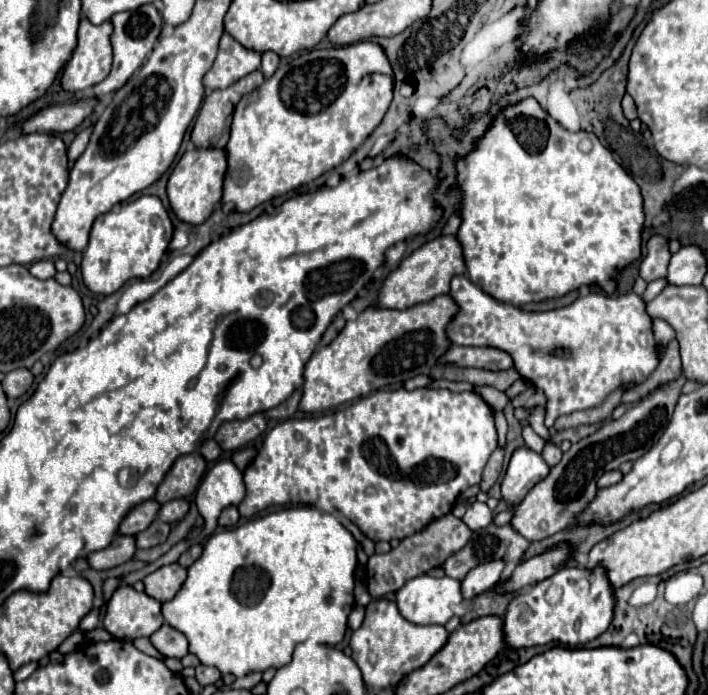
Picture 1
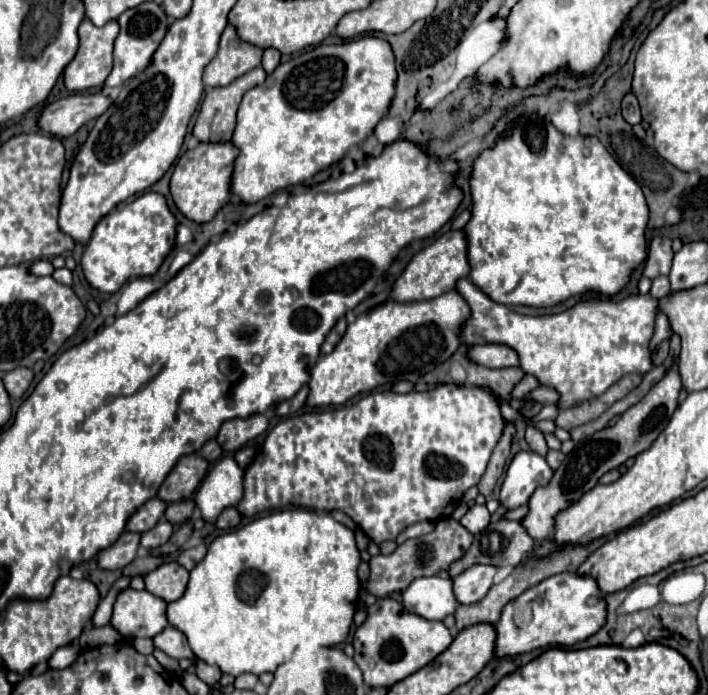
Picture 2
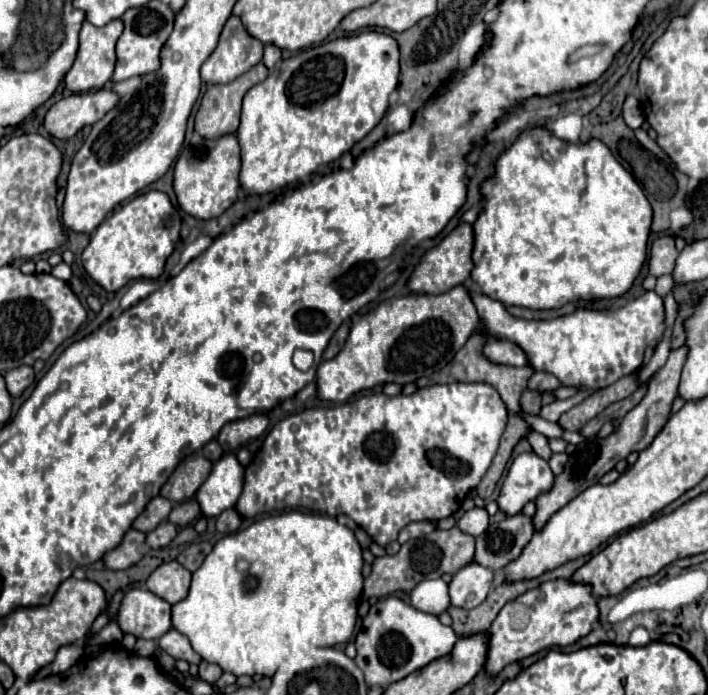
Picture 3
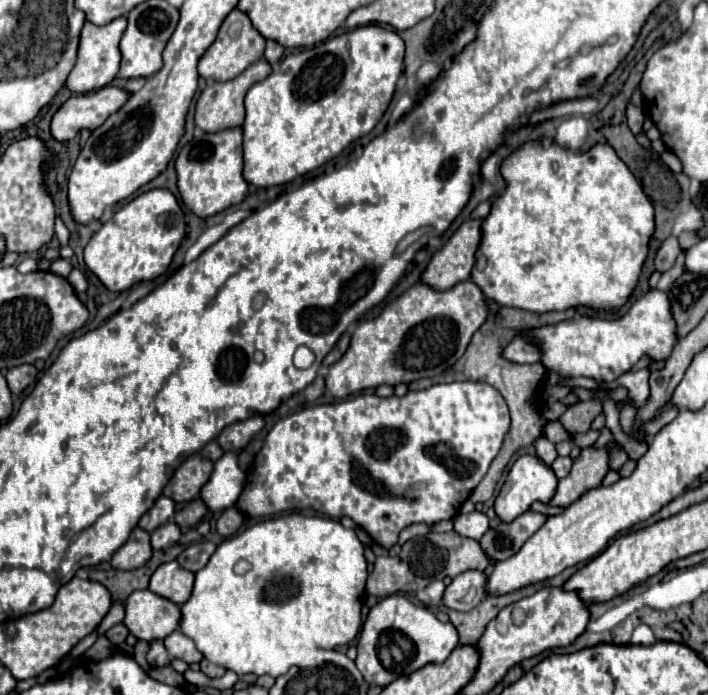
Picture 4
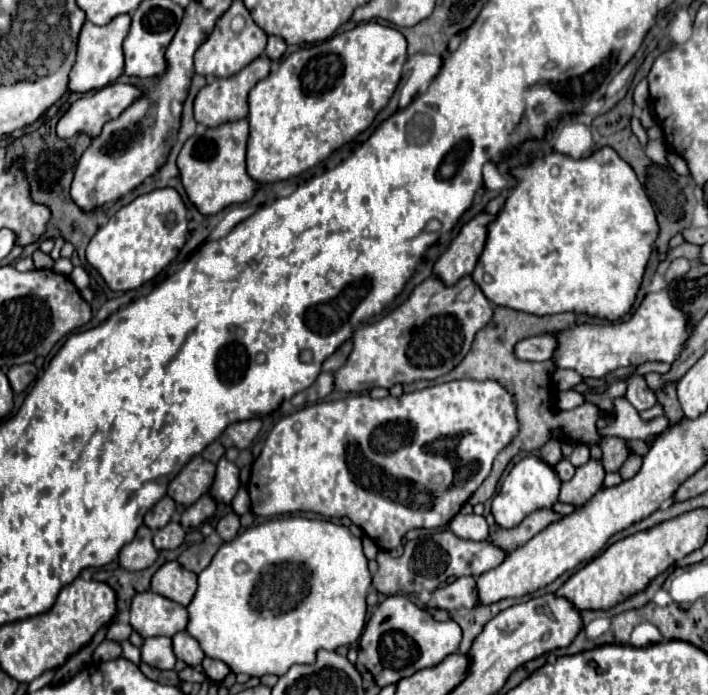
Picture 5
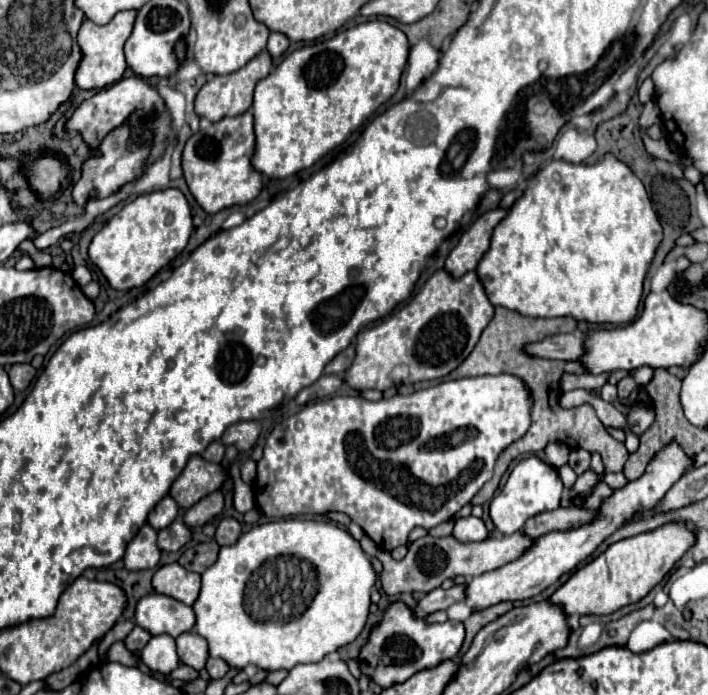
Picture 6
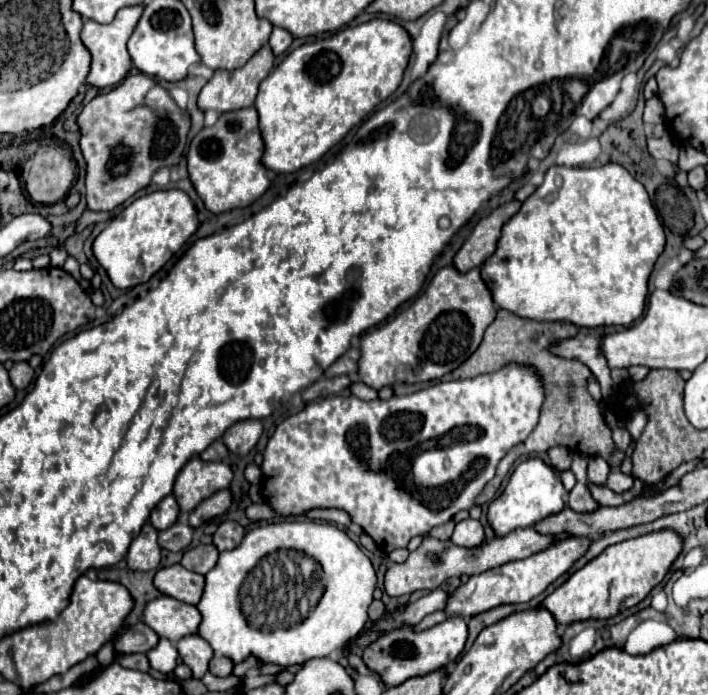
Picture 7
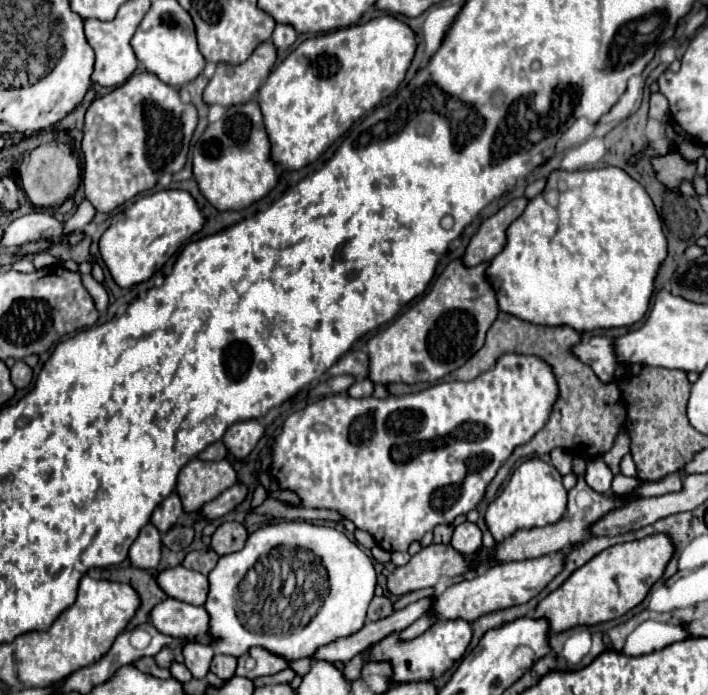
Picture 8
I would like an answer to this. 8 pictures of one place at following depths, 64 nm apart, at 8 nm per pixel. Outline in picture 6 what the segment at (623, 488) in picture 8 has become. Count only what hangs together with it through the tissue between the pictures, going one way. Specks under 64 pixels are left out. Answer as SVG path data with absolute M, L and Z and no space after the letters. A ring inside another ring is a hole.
M612 472L612 474L604 474L602 478L612 490L618 490L618 488L624 488L628 484L628 478L622 474L622 472Z

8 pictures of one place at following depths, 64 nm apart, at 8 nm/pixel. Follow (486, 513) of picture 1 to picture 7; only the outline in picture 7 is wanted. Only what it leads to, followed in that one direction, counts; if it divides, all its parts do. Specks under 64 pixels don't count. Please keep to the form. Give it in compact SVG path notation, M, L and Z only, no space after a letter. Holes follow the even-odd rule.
M466 518L462 522L456 524L454 528L454 534L450 538L456 546L462 546L462 548L476 548L484 542L484 528L478 520L472 520L472 518Z

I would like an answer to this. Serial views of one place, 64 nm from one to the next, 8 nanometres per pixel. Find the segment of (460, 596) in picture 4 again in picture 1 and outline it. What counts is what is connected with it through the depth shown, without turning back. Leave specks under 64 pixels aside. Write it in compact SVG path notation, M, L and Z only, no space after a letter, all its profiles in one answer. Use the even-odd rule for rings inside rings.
M494 560L494 562L486 562L480 564L476 568L472 568L460 582L460 592L466 600L472 600L476 596L480 596L482 592L490 590L498 580L500 580L500 572L504 568L504 562Z

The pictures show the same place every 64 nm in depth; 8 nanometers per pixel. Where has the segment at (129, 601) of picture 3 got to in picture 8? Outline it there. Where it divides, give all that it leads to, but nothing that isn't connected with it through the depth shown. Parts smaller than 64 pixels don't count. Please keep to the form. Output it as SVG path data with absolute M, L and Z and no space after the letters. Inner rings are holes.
M166 598L150 612L150 622L162 634L172 638L198 638L208 632L210 616L204 606Z

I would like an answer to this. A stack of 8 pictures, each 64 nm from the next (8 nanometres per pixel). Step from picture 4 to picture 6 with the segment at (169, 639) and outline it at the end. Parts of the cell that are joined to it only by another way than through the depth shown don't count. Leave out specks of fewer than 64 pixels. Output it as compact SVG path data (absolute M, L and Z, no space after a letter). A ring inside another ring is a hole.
M186 632L180 634L176 638L176 646L178 646L178 658L192 666L196 672L206 668L206 660L208 660L208 642L198 636L196 632Z

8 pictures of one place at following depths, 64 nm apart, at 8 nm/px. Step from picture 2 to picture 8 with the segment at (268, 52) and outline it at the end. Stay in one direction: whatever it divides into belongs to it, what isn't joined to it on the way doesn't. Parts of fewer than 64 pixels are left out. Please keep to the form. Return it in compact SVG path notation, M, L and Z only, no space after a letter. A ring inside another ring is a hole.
M278 24L272 32L272 42L276 48L288 48L296 42L296 38L298 38L298 32L290 24Z

